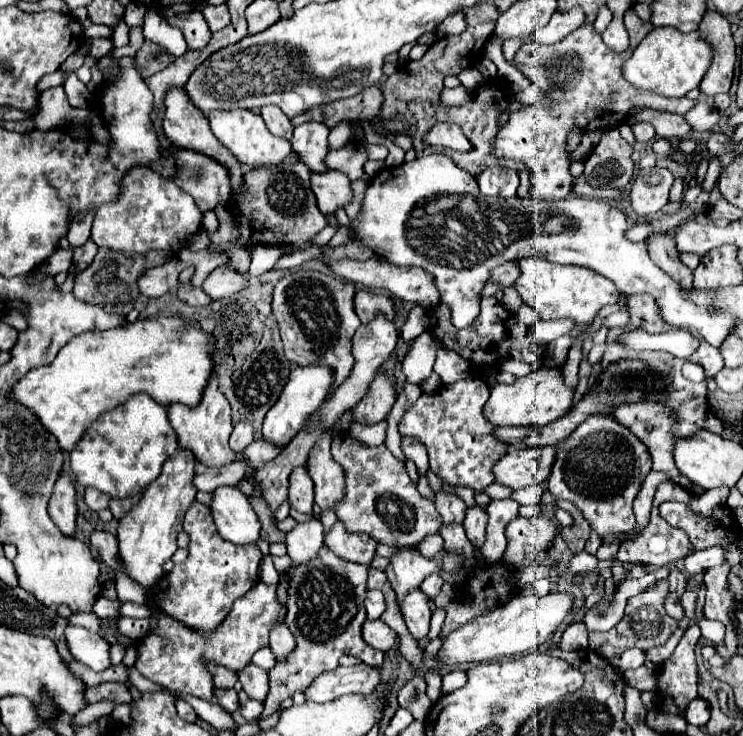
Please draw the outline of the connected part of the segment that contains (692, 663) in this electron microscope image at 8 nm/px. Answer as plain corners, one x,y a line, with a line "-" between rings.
694,623
682,635
674,653
664,661
662,671
658,671
660,685
666,685
664,695
674,697
676,707
672,707
672,711
678,715
684,715
688,703
698,697
700,675
694,653
698,641
700,641
700,627
698,623

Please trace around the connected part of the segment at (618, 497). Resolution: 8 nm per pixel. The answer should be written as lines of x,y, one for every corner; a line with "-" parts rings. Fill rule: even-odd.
592,415
560,445
550,479
554,479
554,493
572,501
590,521
592,531
626,533
636,527
632,511
636,493
626,491
628,487
636,491
650,469
650,453
628,427
604,415

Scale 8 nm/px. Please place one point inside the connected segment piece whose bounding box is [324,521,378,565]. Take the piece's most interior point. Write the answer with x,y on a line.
361,549

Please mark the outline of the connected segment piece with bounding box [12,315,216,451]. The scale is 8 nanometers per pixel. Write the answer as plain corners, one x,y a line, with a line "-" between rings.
180,315
172,317
154,317
154,319
138,319
124,327
114,327
108,331
88,331
74,337
68,345
64,345
56,359
50,365
30,369
22,381
18,381
12,389
12,397
22,405
30,407
42,421
42,425
58,439
60,449
72,451
82,437
82,433
106,411
126,403
136,393
148,393
162,407
170,407
174,403
182,403
186,407
198,407
202,399
202,391
214,373
214,353
216,339
214,335
198,329
194,323
182,319

